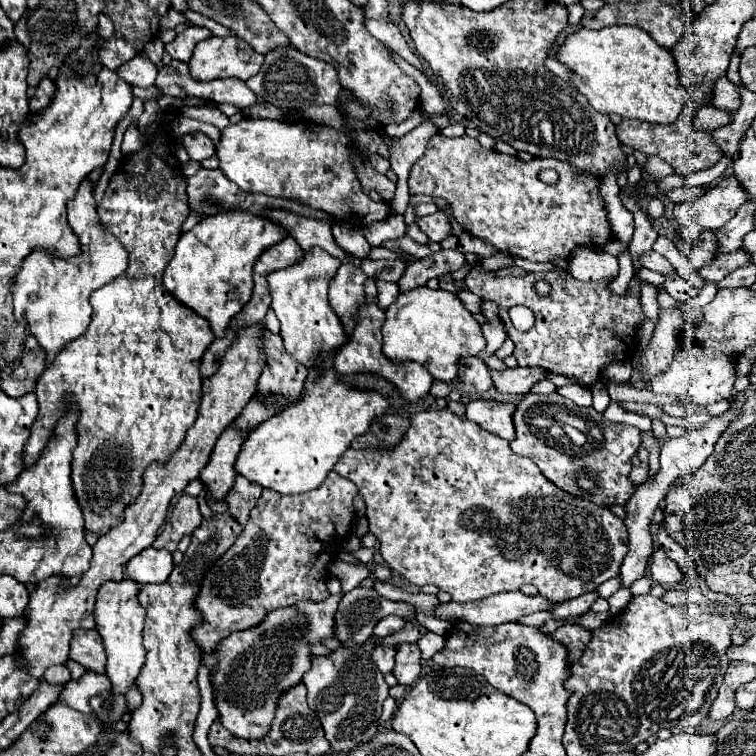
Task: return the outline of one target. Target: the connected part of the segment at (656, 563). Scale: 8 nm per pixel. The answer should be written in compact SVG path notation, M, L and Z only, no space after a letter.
M656 549L652 553L650 571L652 571L652 579L664 587L672 587L672 583L678 583L682 579L678 565L662 549Z

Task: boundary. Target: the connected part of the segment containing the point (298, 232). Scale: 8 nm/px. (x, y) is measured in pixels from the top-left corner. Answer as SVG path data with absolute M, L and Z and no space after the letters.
M272 209L266 213L266 217L270 217L276 223L282 223L282 227L288 229L288 233L298 241L298 245L308 251L312 247L320 247L326 253L330 253L332 257L336 257L338 261L354 261L354 257L340 249L332 237L330 225L326 221L318 221L318 219L310 219L310 217L300 217L300 215L292 215L288 211L280 211L280 209Z

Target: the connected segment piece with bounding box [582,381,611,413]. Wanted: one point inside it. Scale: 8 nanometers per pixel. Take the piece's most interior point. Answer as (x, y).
(601, 400)

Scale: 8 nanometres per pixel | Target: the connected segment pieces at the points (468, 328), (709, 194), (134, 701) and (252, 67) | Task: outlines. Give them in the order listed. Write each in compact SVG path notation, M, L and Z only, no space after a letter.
M426 285L416 287L414 291L402 291L398 299L386 309L382 337L382 351L388 359L396 363L408 359L418 361L432 373L434 379L446 383L456 377L462 357L478 355L486 347L480 323L466 307L462 307L458 295L444 289L430 289Z
M734 175L722 177L714 187L710 187L698 201L680 203L674 207L678 225L692 221L706 229L720 229L728 219L734 217L738 207L746 201L746 193Z
M134 685L130 691L126 691L126 705L128 705L128 711L136 711L140 705L142 705L142 695L138 691L138 685Z
M228 35L228 37L208 37L200 41L190 59L190 73L194 79L212 81L220 77L250 79L262 67L264 57L254 51L246 41Z

